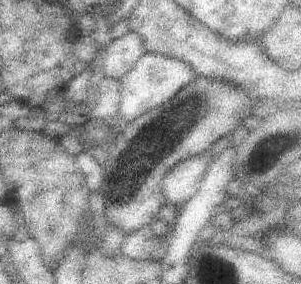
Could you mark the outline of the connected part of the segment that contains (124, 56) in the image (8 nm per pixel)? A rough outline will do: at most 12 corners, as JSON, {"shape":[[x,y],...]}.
{"shape":[[128,31],[99,49],[99,77],[119,81],[146,51]]}

